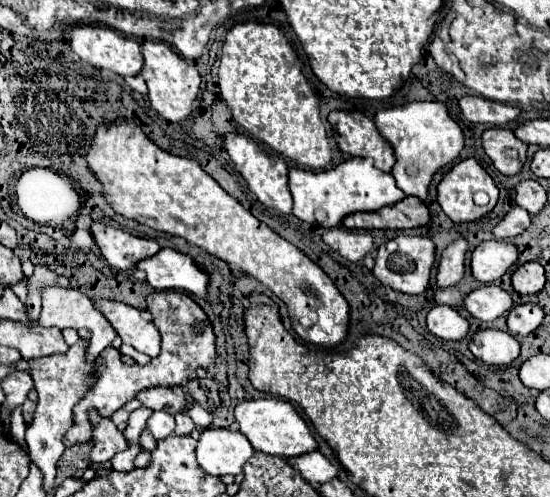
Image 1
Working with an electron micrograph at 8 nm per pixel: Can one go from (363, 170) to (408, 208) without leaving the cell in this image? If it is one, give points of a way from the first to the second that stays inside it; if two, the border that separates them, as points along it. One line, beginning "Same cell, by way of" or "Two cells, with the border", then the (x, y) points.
Two cells, with the border (341, 225), (343, 219), (347, 218), (347, 215), (379, 211), (383, 207), (400, 203), (406, 196)

